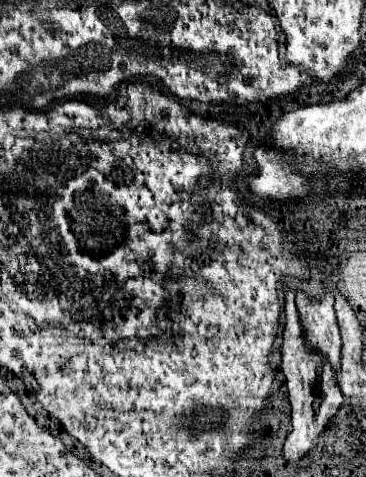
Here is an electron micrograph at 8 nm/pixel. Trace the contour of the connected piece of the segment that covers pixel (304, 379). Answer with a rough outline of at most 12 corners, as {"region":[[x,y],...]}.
{"region":[[285,292],[281,372],[293,408],[287,460],[317,444],[343,404],[331,366],[307,350]]}

